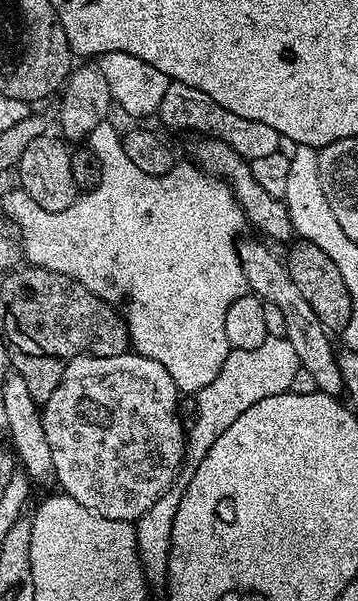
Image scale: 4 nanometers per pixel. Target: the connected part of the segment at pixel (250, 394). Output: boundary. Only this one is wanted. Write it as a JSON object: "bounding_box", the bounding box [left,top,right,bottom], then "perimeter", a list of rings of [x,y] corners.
{"bounding_box":[183,337,299,477],"perimeter":[[[268,337],[258,344],[258,348],[249,350],[229,349],[218,376],[214,376],[214,380],[210,380],[210,384],[195,395],[196,419],[192,426],[190,422],[186,430],[183,477],[194,476],[198,464],[202,464],[202,456],[210,452],[214,440],[218,440],[218,436],[222,436],[222,432],[226,432],[226,428],[230,428],[230,424],[234,424],[234,420],[238,420],[238,416],[250,408],[250,404],[258,404],[258,400],[266,400],[266,396],[289,393],[294,374],[299,369],[298,355],[286,338]]]}

